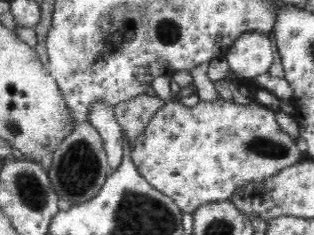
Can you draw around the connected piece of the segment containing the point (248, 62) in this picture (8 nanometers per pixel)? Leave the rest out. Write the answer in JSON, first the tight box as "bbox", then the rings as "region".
{"bbox":[224,32,273,80],"region":[[[248,32],[235,40],[224,55],[229,69],[241,78],[254,80],[267,74],[273,63],[273,47],[268,33]]]}

